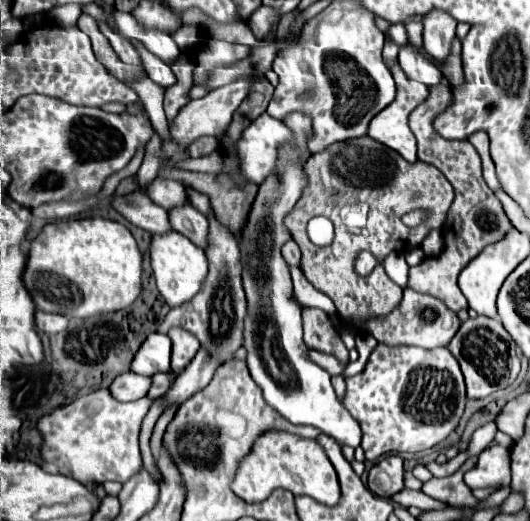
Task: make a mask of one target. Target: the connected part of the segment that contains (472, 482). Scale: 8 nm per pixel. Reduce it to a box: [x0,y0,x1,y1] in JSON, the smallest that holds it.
[465,445,511,490]

